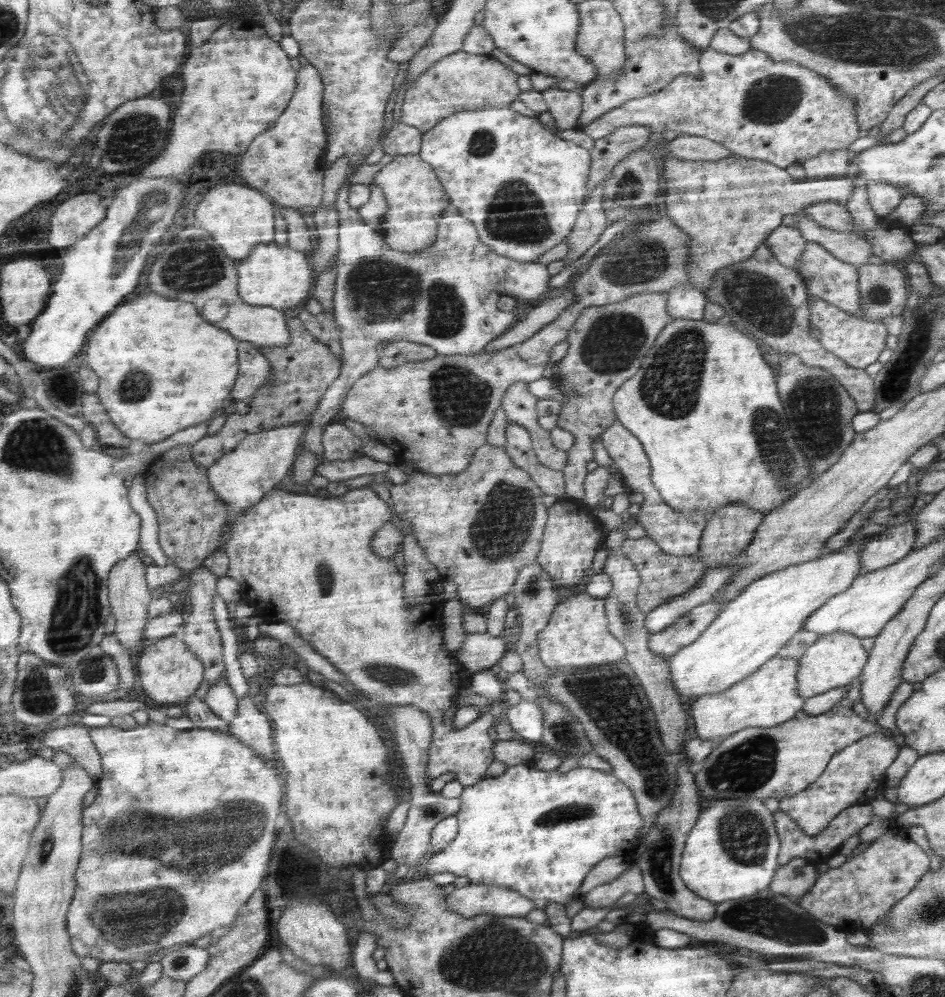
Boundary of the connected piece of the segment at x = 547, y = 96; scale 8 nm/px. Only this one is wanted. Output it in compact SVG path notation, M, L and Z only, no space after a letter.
M550 88L541 92L547 111L554 117L554 123L559 130L578 127L580 115L583 114L582 92Z

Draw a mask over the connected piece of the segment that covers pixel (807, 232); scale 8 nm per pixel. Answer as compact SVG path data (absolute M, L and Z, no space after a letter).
M800 215L797 229L807 241L823 245L828 252L848 264L861 267L872 257L870 242L866 242L866 239L858 236L856 232L840 232L820 226L810 215Z

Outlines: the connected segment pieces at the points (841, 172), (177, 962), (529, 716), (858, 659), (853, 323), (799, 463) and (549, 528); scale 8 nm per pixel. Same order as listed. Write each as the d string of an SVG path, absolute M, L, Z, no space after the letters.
M848 150L821 153L802 164L807 179L846 179L854 176L852 154Z
M187 946L171 951L160 960L164 972L178 980L191 981L208 968L212 962L212 953L209 947Z
M521 700L502 714L521 740L538 745L544 730L544 709L534 701Z
M836 631L826 636L819 636L816 643L812 644L799 660L799 695L809 699L834 688L845 687L863 673L869 658L869 652L862 646L862 639L854 634Z
M810 297L811 328L818 330L818 340L828 352L840 357L852 368L866 368L878 360L880 352L886 348L887 325L882 321L862 319L846 312L836 305L828 304L820 298Z
M726 318L713 323L706 322L704 319L673 319L668 326L660 331L659 338L655 340L655 346L643 360L643 366L615 392L614 412L618 416L620 424L623 424L624 428L630 429L642 441L643 448L650 458L651 479L668 505L684 515L688 515L692 511L706 511L708 521L716 514L716 511L723 510L724 506L728 506L728 503L732 502L744 503L748 508L768 514L768 512L776 510L776 507L784 506L784 502L788 502L788 499L799 494L804 488L811 486L813 470L811 462L808 461L807 456L799 448L798 442L790 432L786 409L783 401L780 400L778 383L774 378L776 378L776 372L762 358L762 352L760 352L756 340L750 338L750 335L746 336L744 331L737 329Z
M559 499L548 507L550 518L544 528L542 550L539 552L540 567L552 575L558 587L570 587L578 581L583 581L588 568L595 560L594 554L602 544L602 530L590 518L590 507L582 499Z

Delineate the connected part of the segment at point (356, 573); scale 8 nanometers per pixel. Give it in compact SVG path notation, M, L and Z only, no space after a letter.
M276 485L258 504L250 506L244 516L236 522L234 526L234 536L232 540L228 542L228 548L225 552L230 558L230 568L226 576L230 576L235 579L240 585L242 598L249 603L258 614L262 615L265 621L274 623L284 622L290 624L296 631L297 634L306 640L311 646L316 646L315 650L321 656L326 656L328 662L337 668L344 677L353 684L356 689L364 692L368 700L372 702L378 702L380 704L375 708L376 712L381 715L383 722L389 721L389 718L385 716L383 712L384 708L398 708L398 706L412 706L416 710L424 711L424 714L428 714L430 722L432 722L432 742L429 747L428 754L428 765L426 765L426 779L430 781L440 774L446 774L446 772L455 772L455 779L458 780L464 787L474 786L479 783L482 779L486 778L486 769L495 760L495 747L492 746L494 742L490 740L488 736L488 728L490 728L494 722L492 722L491 714L486 713L486 716L480 714L479 718L469 723L464 728L454 727L454 714L456 714L459 708L454 694L460 691L460 668L462 667L453 657L442 647L445 644L443 638L443 617L442 610L440 609L444 600L440 599L438 593L433 590L428 590L422 599L418 602L413 603L411 608L408 608L408 602L406 598L402 598L402 576L400 572L396 570L396 562L392 559L382 560L380 556L376 555L374 551L370 550L370 542L372 542L372 536L376 534L382 527L386 526L388 518L390 518L390 512L388 512L388 504L386 502L380 502L382 498L378 498L378 494L372 489L350 489L340 496L328 496L326 498L320 495L310 495L304 493L294 493L291 491L285 491L283 488L277 487Z

